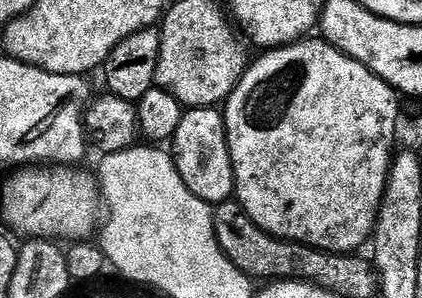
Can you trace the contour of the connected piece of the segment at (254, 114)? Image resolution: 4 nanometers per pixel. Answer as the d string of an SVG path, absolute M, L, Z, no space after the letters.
M299 39L288 45L280 45L277 49L265 50L261 55L247 64L237 84L224 102L224 122L226 139L232 139L230 163L234 172L234 197L243 211L265 233L273 237L283 237L286 241L299 241L301 245L310 245L313 249L325 249L327 253L350 253L358 251L371 236L371 214L379 208L384 197L384 178L388 173L388 157L386 161L386 124L399 112L400 105L394 102L395 90L388 83L376 76L368 67L364 67L351 57L344 56L339 49L327 45L321 39Z

